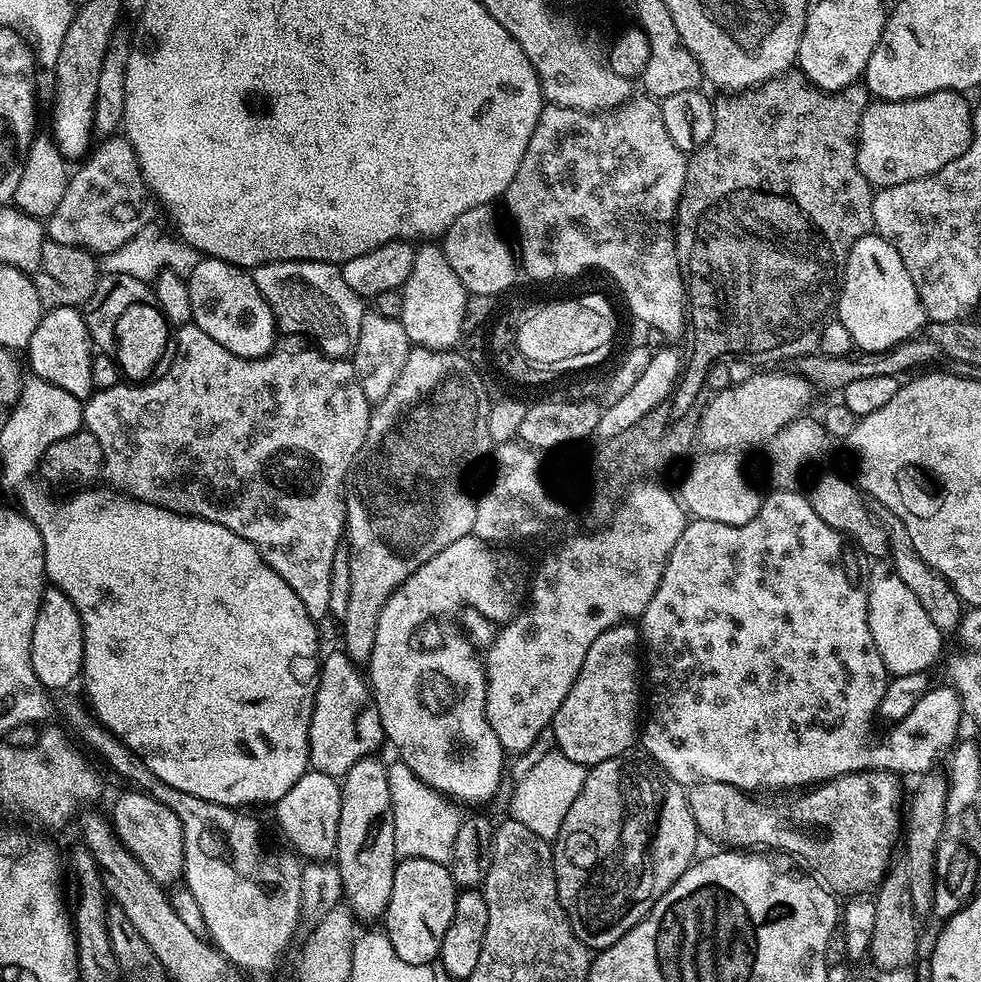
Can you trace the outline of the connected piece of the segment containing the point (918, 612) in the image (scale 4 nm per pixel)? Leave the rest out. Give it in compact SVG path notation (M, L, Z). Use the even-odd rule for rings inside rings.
M891 563L873 564L876 565L872 568L872 577L866 583L868 622L885 669L892 676L928 672L931 664L940 656L941 628L930 622L930 614L922 610L922 602L914 598L914 590L902 582Z

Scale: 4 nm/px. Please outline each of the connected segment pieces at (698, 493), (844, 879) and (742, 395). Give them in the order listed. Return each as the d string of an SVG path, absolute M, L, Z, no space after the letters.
M704 450L701 456L692 460L684 481L678 487L678 499L684 505L689 517L710 522L726 522L726 526L742 526L758 514L761 493L756 493L748 485L744 472L736 464L720 464L719 455L712 450Z
M883 770L850 772L805 791L789 806L793 830L808 839L794 841L791 851L807 861L833 893L875 889L889 871L892 847L902 836L900 780L897 773Z
M757 371L748 381L733 384L711 397L713 400L702 416L702 428L700 424L701 439L703 436L707 447L720 452L734 446L763 445L807 409L812 392L813 385L799 374Z

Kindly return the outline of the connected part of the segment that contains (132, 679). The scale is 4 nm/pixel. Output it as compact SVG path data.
M88 486L83 489L85 492L73 491L65 495L63 499L70 502L70 508L38 508L40 514L29 514L40 516L40 525L36 528L42 533L45 577L64 592L70 602L74 602L84 627L82 684L84 680L91 711L126 747L143 758L154 775L174 786L174 790L229 806L271 805L281 800L286 790L290 790L290 786L294 786L294 782L298 782L298 778L310 768L308 735L316 687L320 684L322 652L320 636L316 633L317 621L309 616L302 598L265 562L261 549L234 534L234 530L226 530L226 526L218 522L183 516L150 502L142 502L124 492L117 492L111 486L96 487Z

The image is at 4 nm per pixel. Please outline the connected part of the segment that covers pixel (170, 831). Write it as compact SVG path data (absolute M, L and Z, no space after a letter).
M139 790L125 791L115 799L110 819L119 840L140 862L146 866L146 874L159 884L171 886L184 875L184 827L178 820L178 814L154 797L145 795Z

